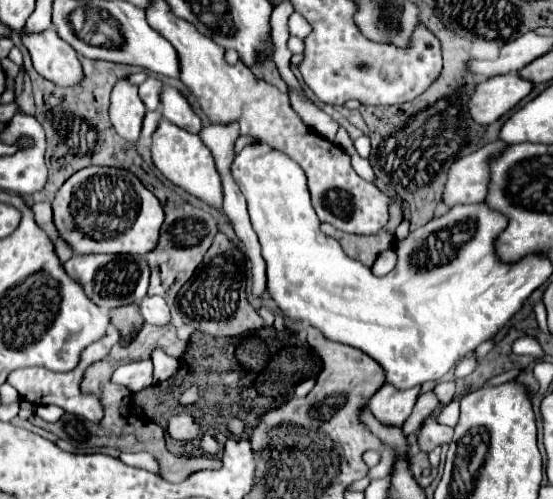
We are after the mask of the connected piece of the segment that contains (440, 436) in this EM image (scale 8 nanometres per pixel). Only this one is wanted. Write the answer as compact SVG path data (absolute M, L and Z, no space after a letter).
M441 405L421 423L421 427L417 429L417 443L419 443L419 449L423 453L429 453L433 451L435 447L441 447L441 445L447 445L451 443L451 437L453 437L453 429L447 427L447 425L441 425L437 421L441 413Z

